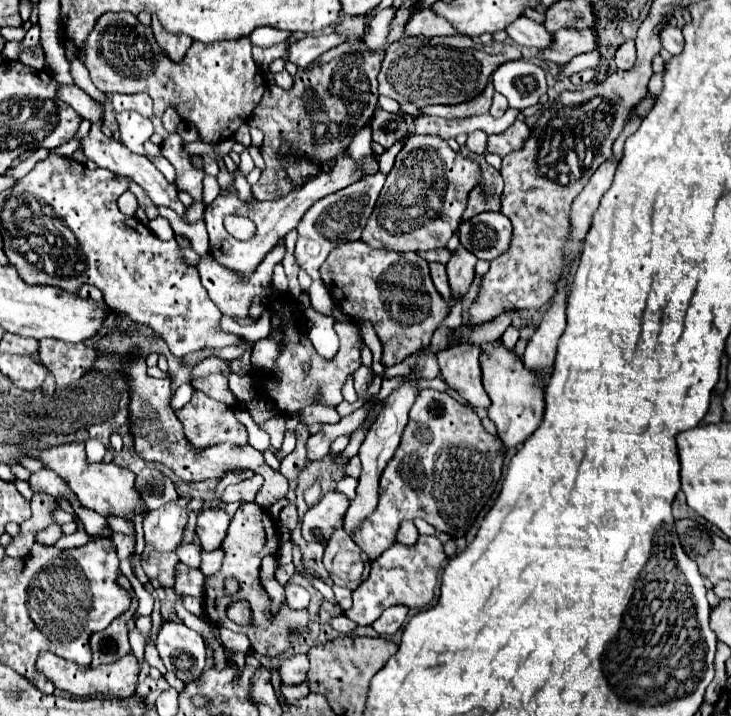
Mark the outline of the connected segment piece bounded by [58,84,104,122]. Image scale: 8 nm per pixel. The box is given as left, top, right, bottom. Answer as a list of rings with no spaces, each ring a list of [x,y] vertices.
[[[60,84],[58,88],[58,96],[62,102],[70,104],[82,118],[90,120],[90,122],[100,122],[104,120],[104,106],[98,104],[96,100],[92,100],[82,88],[78,88],[76,84]]]

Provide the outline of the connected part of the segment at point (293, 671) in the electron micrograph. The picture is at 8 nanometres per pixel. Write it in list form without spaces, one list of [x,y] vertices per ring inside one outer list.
[[[294,654],[292,658],[284,660],[280,666],[280,678],[286,686],[296,686],[306,680],[308,674],[308,658],[306,654]]]

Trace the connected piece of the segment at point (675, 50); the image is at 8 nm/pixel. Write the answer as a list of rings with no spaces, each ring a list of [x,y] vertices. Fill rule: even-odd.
[[[666,26],[662,30],[662,46],[664,50],[668,50],[672,56],[678,56],[682,52],[684,46],[684,36],[682,30],[678,26]]]

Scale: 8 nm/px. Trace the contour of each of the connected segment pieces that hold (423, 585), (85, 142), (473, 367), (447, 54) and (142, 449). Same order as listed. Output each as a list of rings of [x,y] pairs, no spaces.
[[[418,536],[418,542],[414,546],[392,544],[384,554],[372,560],[370,576],[352,594],[354,604],[344,614],[360,626],[368,626],[390,606],[406,606],[410,610],[428,606],[434,598],[434,586],[444,562],[444,544],[436,536]]]
[[[92,124],[90,132],[80,140],[80,150],[84,152],[84,156],[88,160],[92,160],[98,168],[106,168],[118,176],[126,176],[130,178],[132,182],[136,182],[138,186],[142,186],[146,190],[146,194],[152,198],[152,202],[156,206],[168,206],[172,208],[178,216],[184,214],[184,204],[178,200],[178,194],[174,190],[172,184],[168,184],[168,180],[164,178],[164,174],[160,170],[156,170],[156,166],[142,154],[134,154],[130,152],[122,142],[118,142],[116,138],[112,136],[104,136],[102,130],[100,130],[100,124]]]
[[[458,344],[446,350],[440,350],[438,364],[446,384],[456,390],[472,406],[488,408],[490,398],[482,386],[482,368],[480,368],[482,348],[474,344]]]
[[[438,36],[438,38],[400,38],[384,56],[378,82],[380,94],[396,102],[412,102],[418,108],[432,104],[462,104],[478,96],[490,78],[490,74],[508,60],[520,60],[522,54],[510,44],[488,46],[476,42],[470,36]]]
[[[134,352],[126,358],[126,380],[128,380],[128,418],[130,418],[130,434],[134,438],[134,452],[146,462],[158,462],[170,468],[182,482],[202,482],[208,478],[222,478],[224,472],[232,466],[248,468],[262,475],[264,484],[257,493],[254,502],[261,508],[269,508],[288,493],[289,481],[279,472],[266,464],[264,454],[254,450],[252,446],[234,446],[234,444],[218,444],[208,448],[194,448],[184,436],[184,428],[176,418],[176,412],[170,406],[172,392],[168,380],[150,378],[146,372],[146,356]]]

